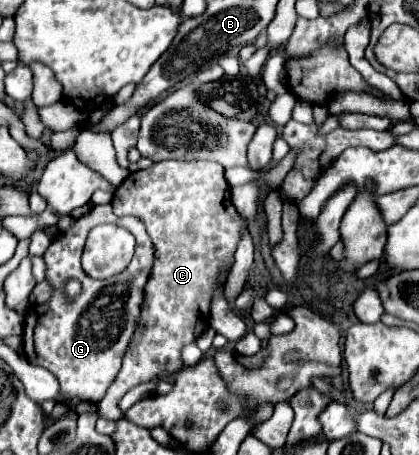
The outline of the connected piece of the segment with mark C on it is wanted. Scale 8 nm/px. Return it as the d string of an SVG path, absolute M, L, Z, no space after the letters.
M160 161L148 169L130 173L114 193L114 213L118 217L140 217L156 249L152 277L146 283L140 323L124 353L122 371L108 389L106 397L98 403L100 417L118 421L122 417L118 403L128 389L162 375L174 375L184 367L182 349L196 341L210 325L210 303L218 287L218 275L222 269L230 271L234 263L234 251L242 237L240 231L246 227L246 219L232 205L224 167L220 167L216 161Z

